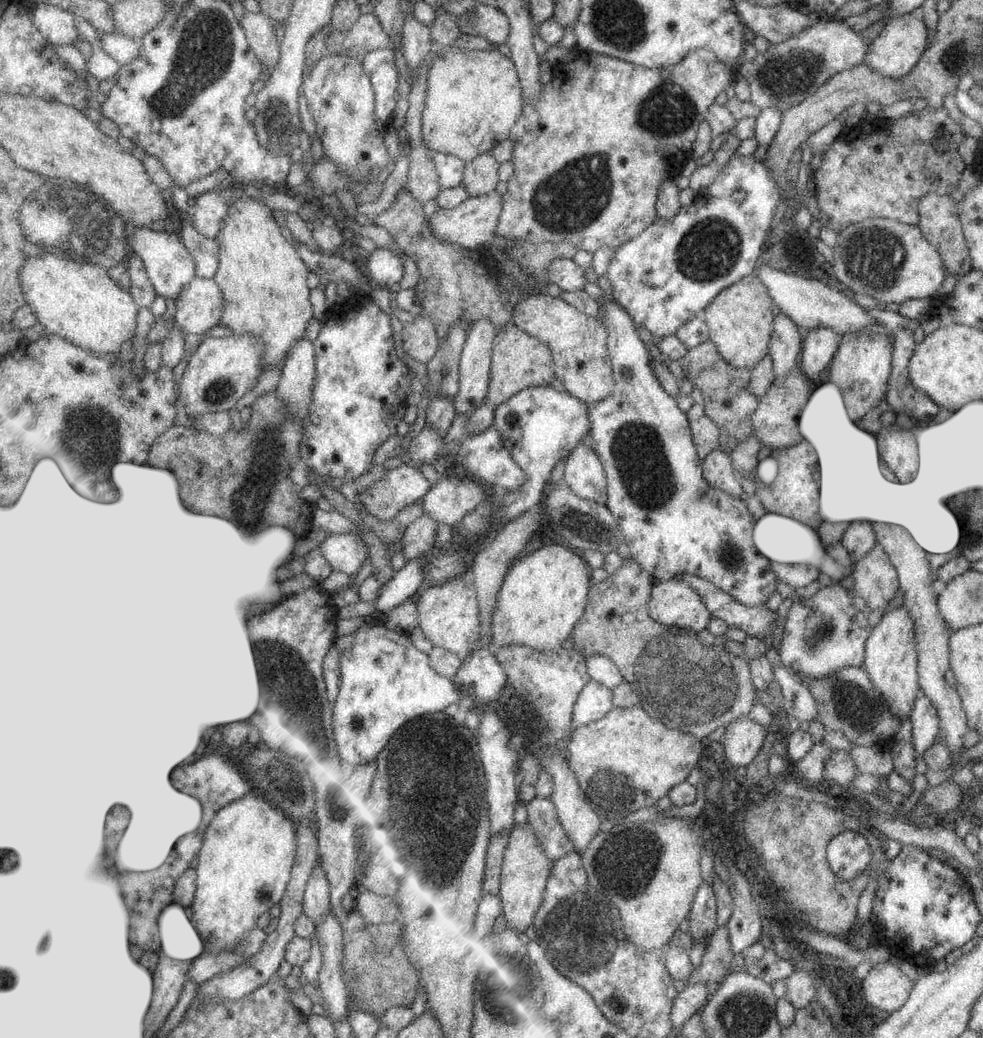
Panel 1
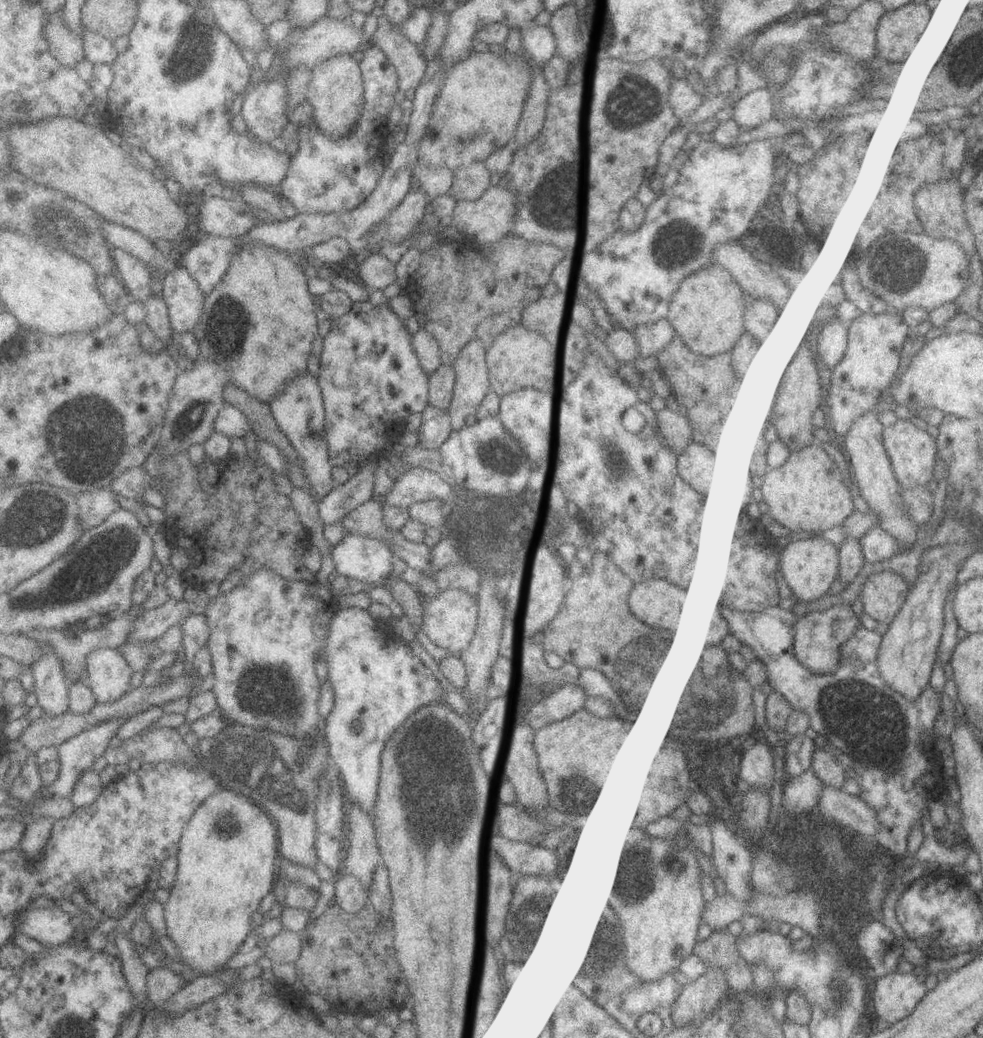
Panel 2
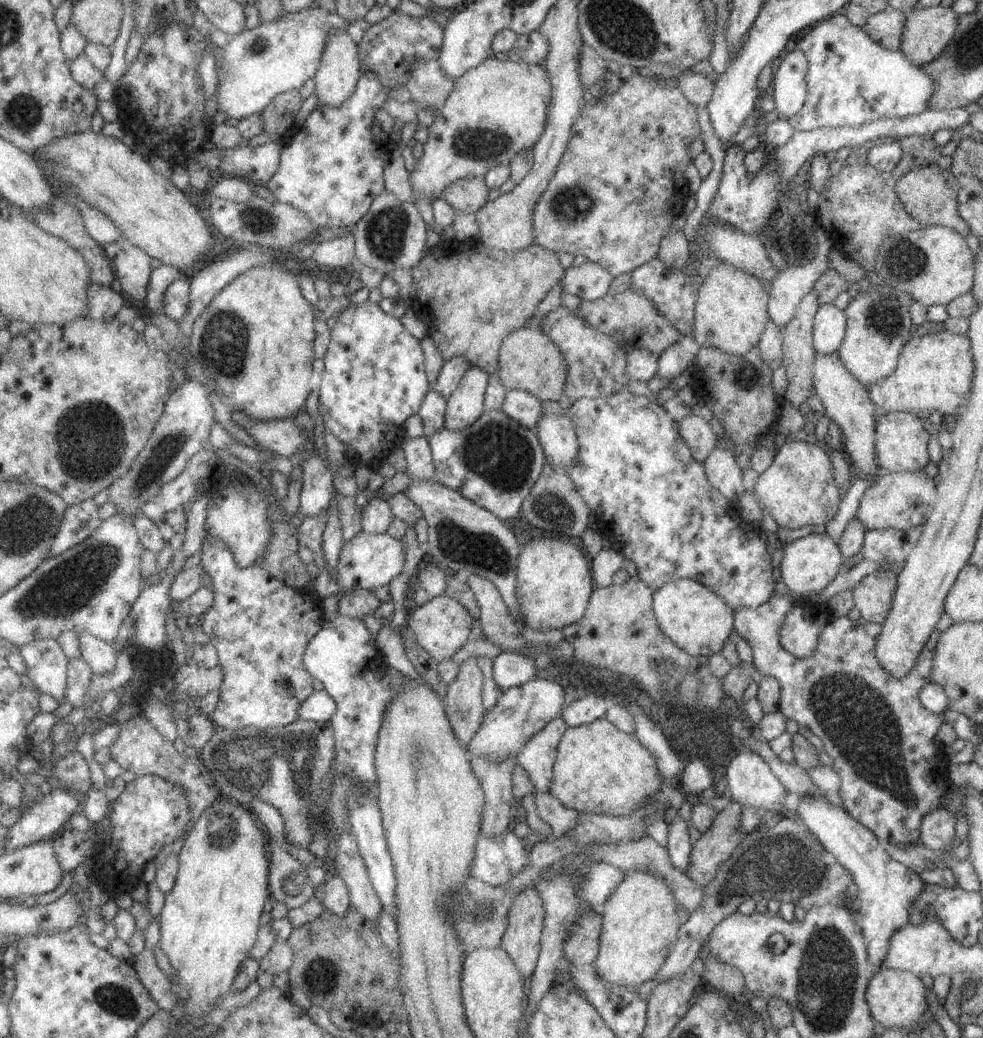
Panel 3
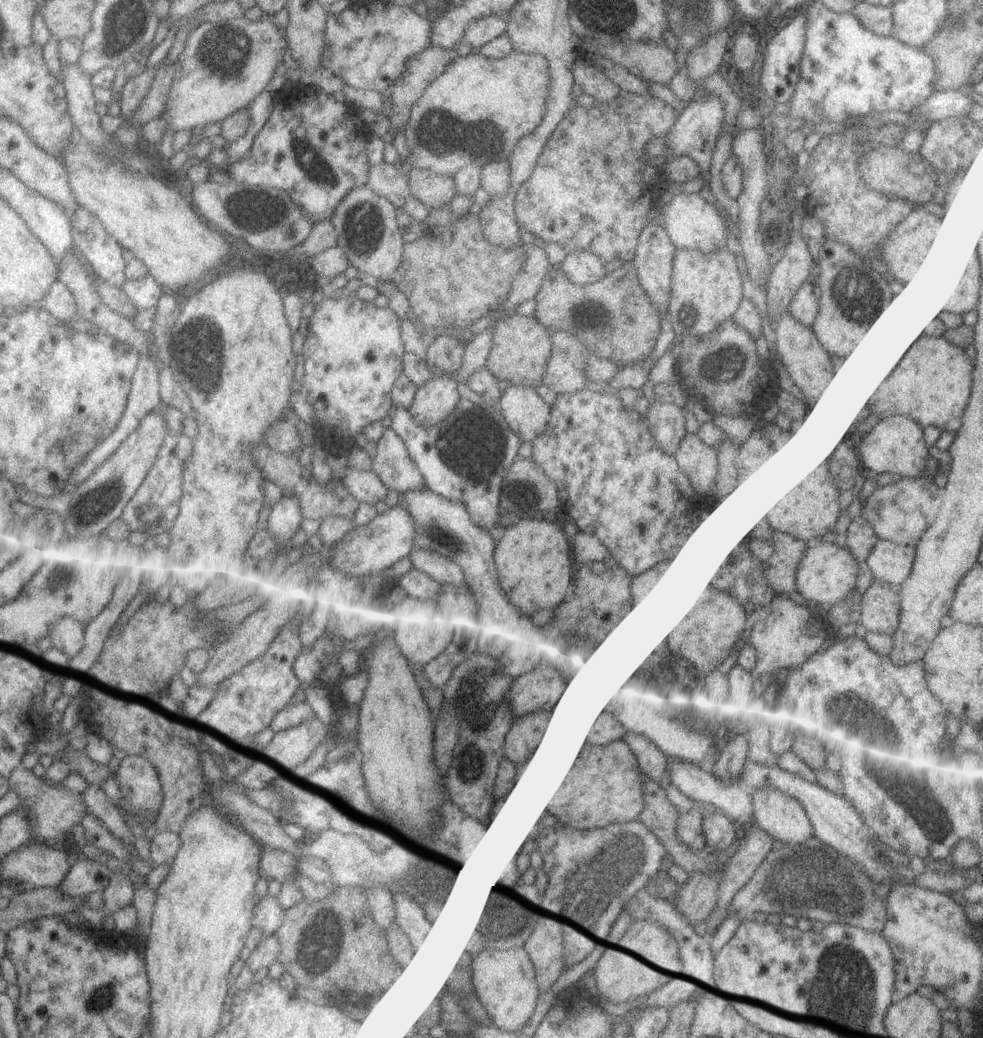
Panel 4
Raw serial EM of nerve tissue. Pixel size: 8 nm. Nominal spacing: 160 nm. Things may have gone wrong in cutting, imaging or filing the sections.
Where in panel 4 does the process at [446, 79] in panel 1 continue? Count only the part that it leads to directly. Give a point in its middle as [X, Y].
[473, 114]

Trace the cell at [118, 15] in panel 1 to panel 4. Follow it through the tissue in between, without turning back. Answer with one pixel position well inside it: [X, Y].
[72, 16]

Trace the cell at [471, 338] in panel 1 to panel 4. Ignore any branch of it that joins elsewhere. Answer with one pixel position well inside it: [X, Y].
[433, 402]

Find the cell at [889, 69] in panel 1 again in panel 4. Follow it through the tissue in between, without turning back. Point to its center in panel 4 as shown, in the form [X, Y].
[914, 18]

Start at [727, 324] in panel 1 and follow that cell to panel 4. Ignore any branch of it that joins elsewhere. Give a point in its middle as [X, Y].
[706, 286]

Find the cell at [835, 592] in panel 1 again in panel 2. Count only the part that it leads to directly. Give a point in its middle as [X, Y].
[818, 636]

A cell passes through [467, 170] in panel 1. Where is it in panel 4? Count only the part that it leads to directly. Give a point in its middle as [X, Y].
[430, 189]

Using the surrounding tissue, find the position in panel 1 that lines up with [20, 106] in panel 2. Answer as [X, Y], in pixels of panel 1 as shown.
[25, 105]

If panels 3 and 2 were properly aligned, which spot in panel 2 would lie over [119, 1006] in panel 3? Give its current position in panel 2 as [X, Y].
[112, 1002]

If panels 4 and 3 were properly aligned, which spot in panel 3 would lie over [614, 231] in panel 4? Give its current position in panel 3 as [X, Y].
[633, 239]

